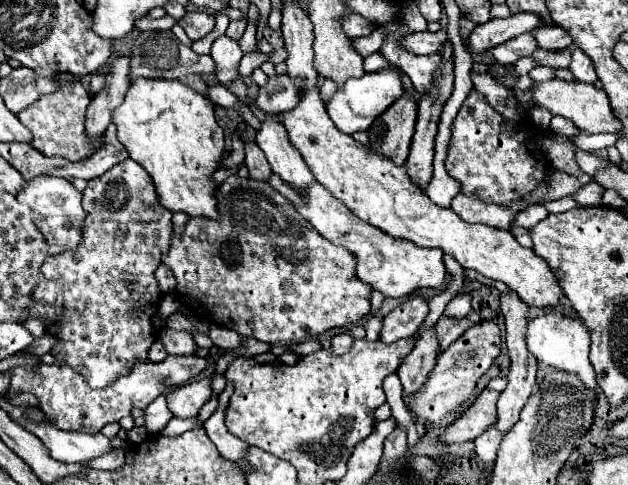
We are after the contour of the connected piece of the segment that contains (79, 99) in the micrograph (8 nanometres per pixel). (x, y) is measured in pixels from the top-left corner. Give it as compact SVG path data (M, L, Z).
M57 73L55 81L59 85L59 89L47 97L41 97L39 101L31 103L27 109L23 109L23 113L17 115L17 119L33 133L31 145L41 151L47 157L63 157L69 161L81 161L91 157L91 153L95 153L97 149L103 147L103 137L99 139L91 139L87 137L85 131L85 111L89 105L89 95L85 91L85 87L81 85L81 79L73 75L73 81L63 79L63 75L67 73Z

